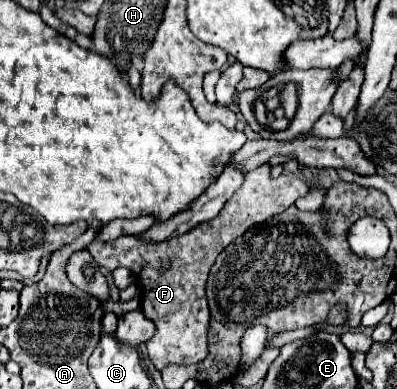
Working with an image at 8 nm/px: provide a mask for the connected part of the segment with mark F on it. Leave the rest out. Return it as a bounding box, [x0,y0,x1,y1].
[87,164,309,372]

